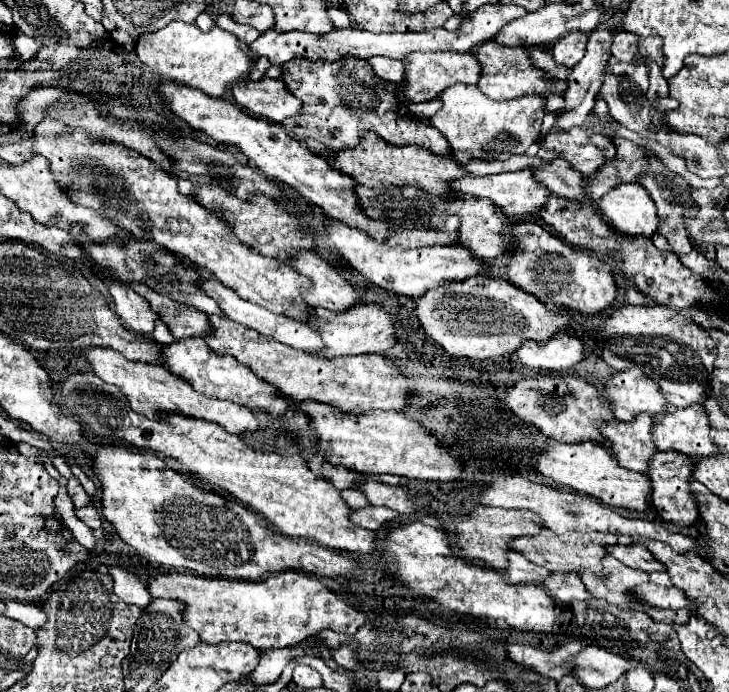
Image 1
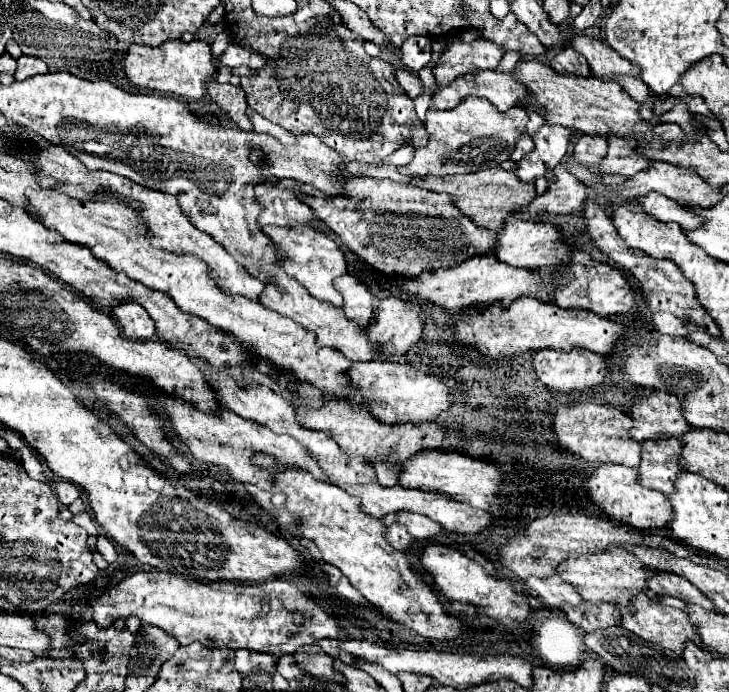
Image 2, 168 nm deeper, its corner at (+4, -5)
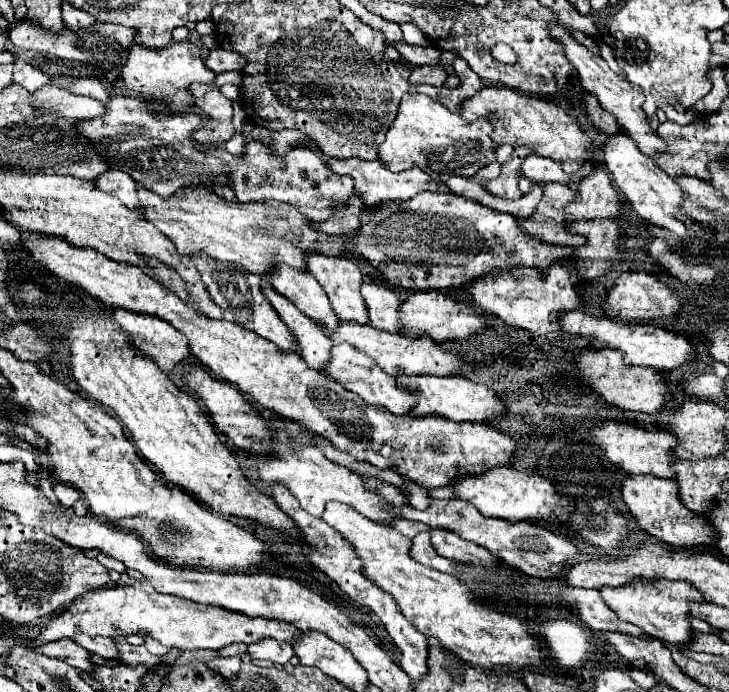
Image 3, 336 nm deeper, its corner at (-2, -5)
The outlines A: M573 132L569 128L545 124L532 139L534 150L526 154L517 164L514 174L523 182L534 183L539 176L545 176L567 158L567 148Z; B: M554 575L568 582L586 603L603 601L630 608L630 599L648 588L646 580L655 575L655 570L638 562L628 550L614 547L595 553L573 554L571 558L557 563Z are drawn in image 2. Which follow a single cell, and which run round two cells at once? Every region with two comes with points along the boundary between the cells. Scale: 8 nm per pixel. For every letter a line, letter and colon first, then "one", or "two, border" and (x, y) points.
A: one
B: one

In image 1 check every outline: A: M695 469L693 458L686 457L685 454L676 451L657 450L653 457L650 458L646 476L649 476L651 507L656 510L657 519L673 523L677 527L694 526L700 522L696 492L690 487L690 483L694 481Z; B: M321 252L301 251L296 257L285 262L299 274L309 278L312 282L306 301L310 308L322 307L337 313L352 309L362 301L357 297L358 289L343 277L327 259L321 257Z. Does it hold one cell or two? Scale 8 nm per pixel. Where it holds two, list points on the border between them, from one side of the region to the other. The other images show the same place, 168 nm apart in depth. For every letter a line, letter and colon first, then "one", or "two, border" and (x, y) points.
A: one
B: one

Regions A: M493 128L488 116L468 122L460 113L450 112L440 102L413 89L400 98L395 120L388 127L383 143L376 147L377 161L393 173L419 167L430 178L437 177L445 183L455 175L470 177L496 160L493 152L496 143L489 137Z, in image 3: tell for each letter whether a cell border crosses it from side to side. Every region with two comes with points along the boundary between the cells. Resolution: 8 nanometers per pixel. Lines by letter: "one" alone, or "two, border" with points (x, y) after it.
A: one

